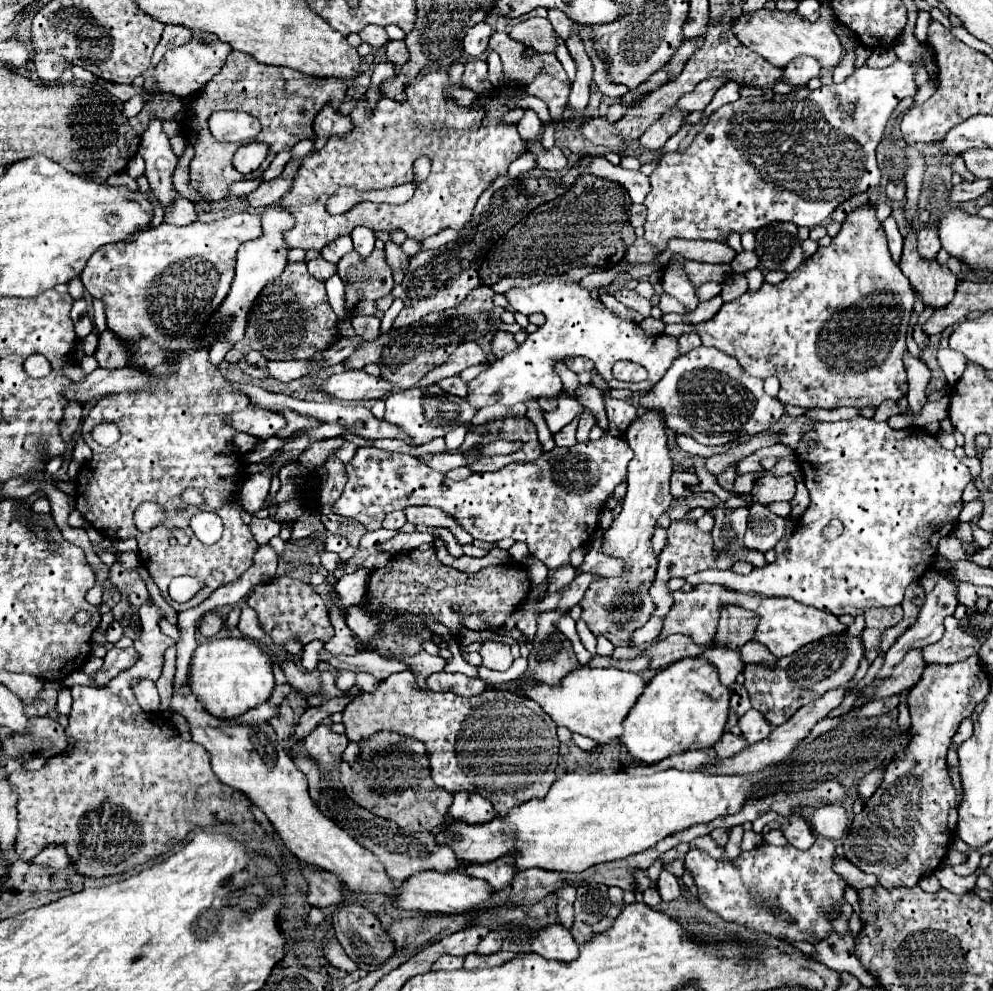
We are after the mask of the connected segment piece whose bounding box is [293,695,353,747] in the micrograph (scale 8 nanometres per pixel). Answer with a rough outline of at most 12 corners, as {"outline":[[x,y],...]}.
{"outline":[[353,697],[325,701],[301,715],[293,747],[299,739],[335,711],[343,711]]}

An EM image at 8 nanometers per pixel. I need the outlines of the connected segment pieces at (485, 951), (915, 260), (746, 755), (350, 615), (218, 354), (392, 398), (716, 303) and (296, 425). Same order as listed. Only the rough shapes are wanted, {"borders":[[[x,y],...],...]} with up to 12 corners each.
{"borders":[[[491,931],[475,953],[493,955],[501,951],[501,937]],[[915,231],[905,237],[899,267],[927,307],[943,309],[957,277],[917,255]],[[849,685],[801,707],[787,723],[709,773],[763,771],[781,763],[819,719],[841,705]],[[357,605],[347,609],[347,625],[369,643],[379,623],[371,621]],[[215,343],[209,351],[211,365],[219,367],[233,345]],[[437,383],[393,391],[385,421],[421,445],[477,409]],[[721,297],[699,303],[685,315],[667,313],[663,323],[703,323],[721,309]],[[281,411],[289,419],[289,427],[279,439],[287,439],[291,433],[319,427],[315,419],[305,419],[303,415],[293,415],[289,411]]]}

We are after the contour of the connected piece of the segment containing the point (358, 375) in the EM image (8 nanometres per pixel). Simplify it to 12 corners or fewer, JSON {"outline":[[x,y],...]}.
{"outline":[[341,371],[323,393],[343,399],[381,399],[391,383],[365,371]]}

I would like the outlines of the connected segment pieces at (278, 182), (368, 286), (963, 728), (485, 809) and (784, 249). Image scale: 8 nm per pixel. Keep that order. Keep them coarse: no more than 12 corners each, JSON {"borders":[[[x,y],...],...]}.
{"borders":[[[289,161],[283,173],[263,181],[245,199],[251,207],[263,209],[289,191],[289,183],[301,165]],[[383,249],[337,263],[347,315],[375,315],[393,289]],[[967,717],[953,739],[963,743],[973,731],[973,719]],[[481,795],[453,797],[449,817],[469,825],[495,819],[493,807]],[[797,225],[755,233],[761,269],[793,273],[807,261]]]}

